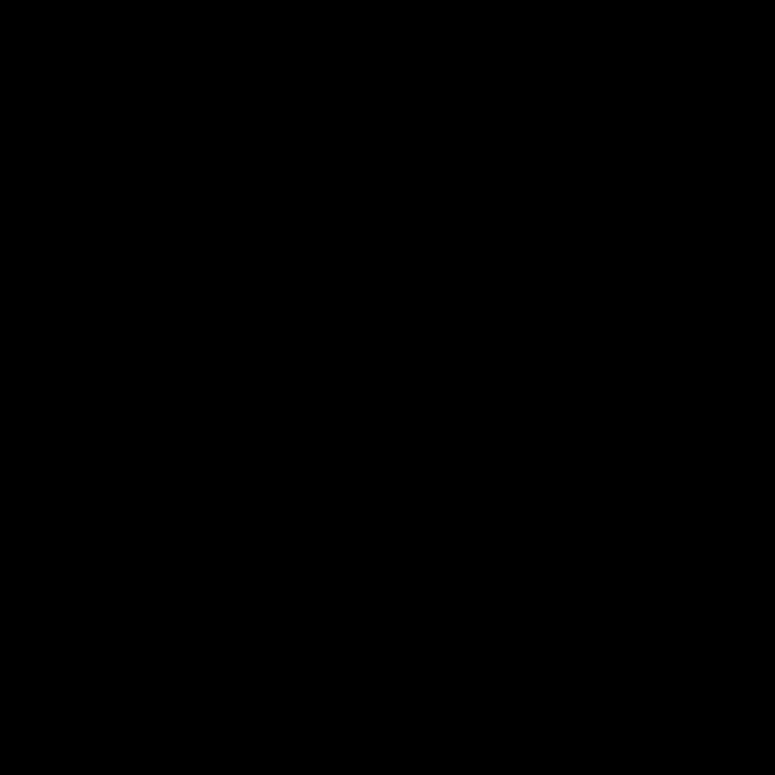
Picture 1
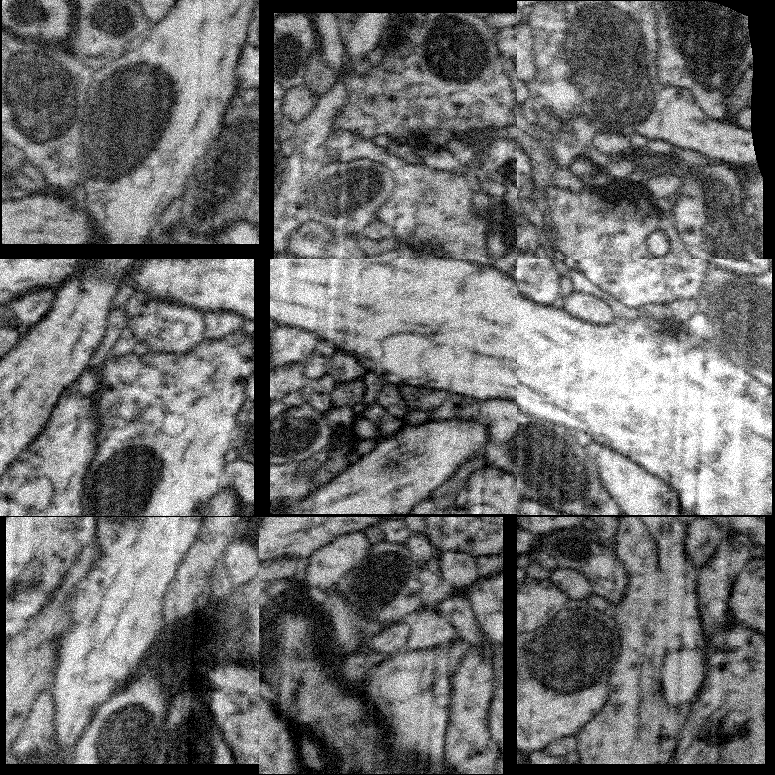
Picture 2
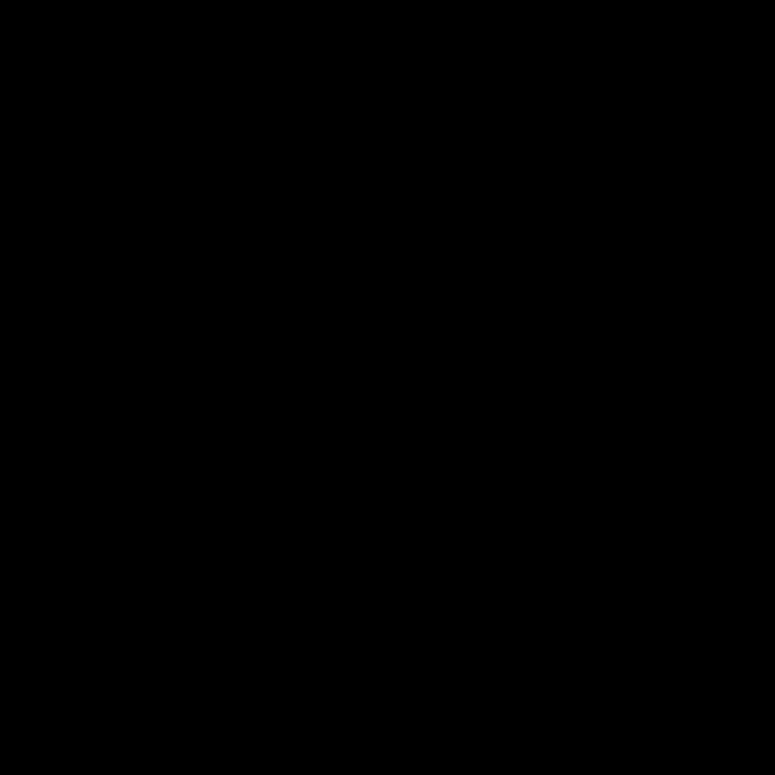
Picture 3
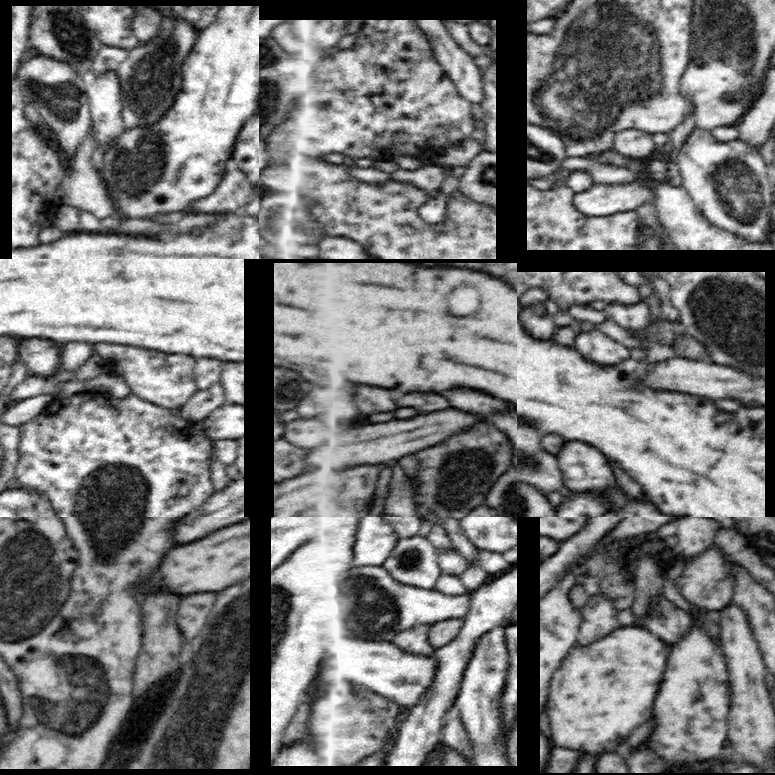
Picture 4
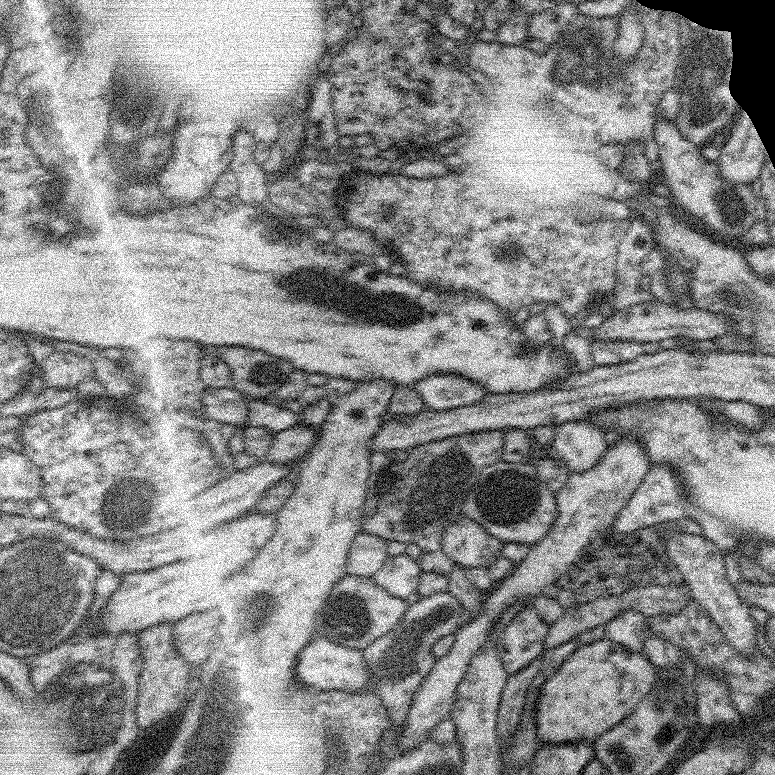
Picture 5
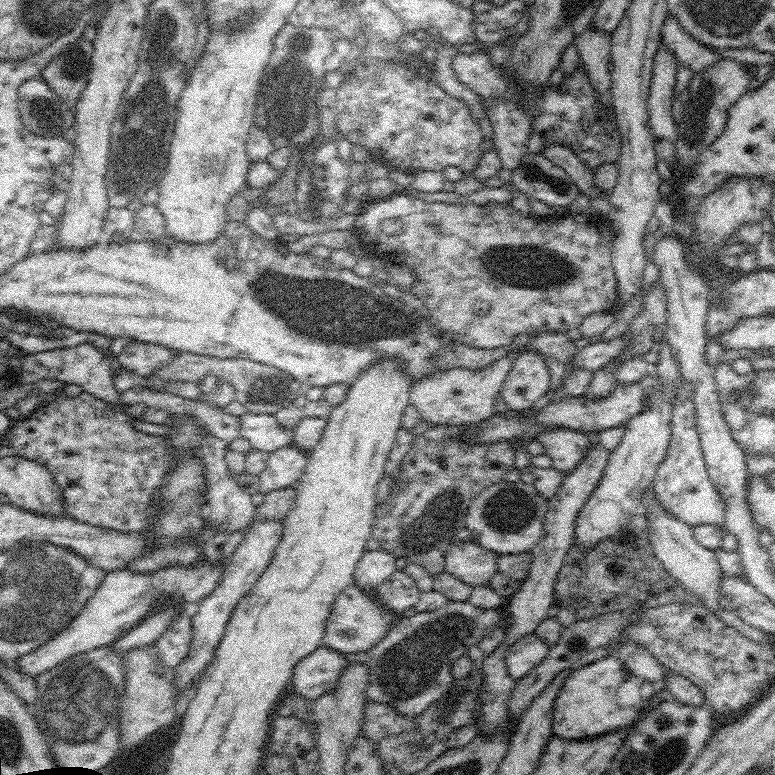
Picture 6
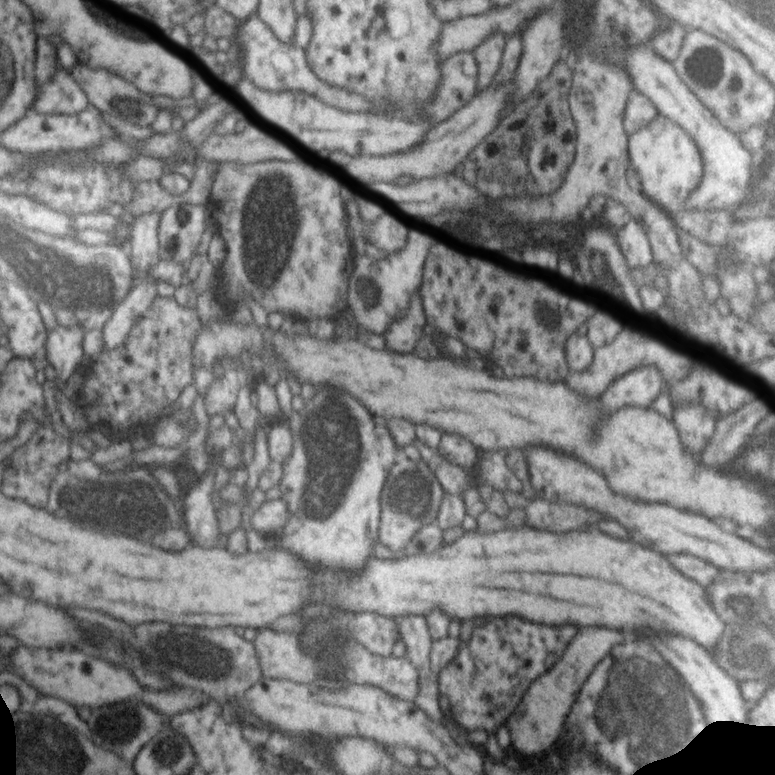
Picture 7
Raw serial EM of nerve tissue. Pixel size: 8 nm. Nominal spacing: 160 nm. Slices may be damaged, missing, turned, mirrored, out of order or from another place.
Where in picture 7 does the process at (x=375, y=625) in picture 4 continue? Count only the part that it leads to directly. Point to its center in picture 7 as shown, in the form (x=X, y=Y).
(x=641, y=385)

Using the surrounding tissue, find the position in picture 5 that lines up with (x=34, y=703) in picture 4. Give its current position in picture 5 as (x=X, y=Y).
(x=46, y=710)

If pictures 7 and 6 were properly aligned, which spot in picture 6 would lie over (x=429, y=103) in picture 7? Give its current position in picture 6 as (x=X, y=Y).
(x=680, y=470)

